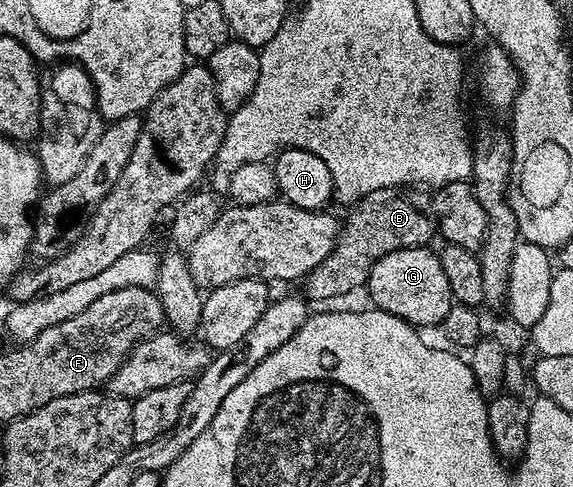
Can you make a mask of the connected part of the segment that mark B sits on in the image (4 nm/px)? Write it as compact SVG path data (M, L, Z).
M382 188L378 192L370 192L370 196L349 210L352 211L348 219L343 219L340 235L330 256L326 256L318 268L302 279L303 297L313 303L324 302L327 298L344 298L359 286L360 289L367 287L370 272L374 264L382 260L382 256L390 256L390 252L406 248L427 247L428 241L432 237L435 239L438 234L436 217L430 213L429 195L420 188Z

